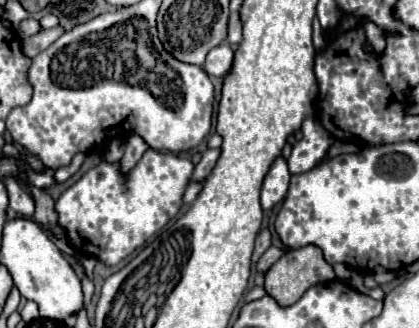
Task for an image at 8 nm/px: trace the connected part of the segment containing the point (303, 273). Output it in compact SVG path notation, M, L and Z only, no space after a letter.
M309 244L309 246L303 246L303 248L297 248L297 250L287 250L265 274L265 290L267 294L271 294L279 304L283 306L291 306L295 304L307 288L315 286L317 282L327 282L327 280L333 280L335 278L335 272L331 268L331 264L327 264L327 260L323 258L323 252Z

